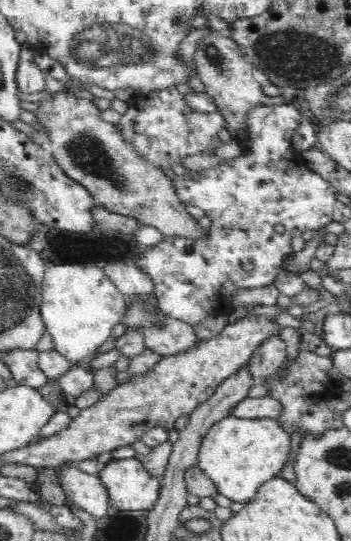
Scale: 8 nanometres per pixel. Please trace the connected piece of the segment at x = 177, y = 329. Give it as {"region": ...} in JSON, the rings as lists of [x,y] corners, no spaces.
{"region":[[[131,301],[122,322],[125,328],[140,328],[145,346],[154,354],[160,354],[161,358],[183,354],[202,340],[192,324],[165,314],[158,306],[145,308]]]}

